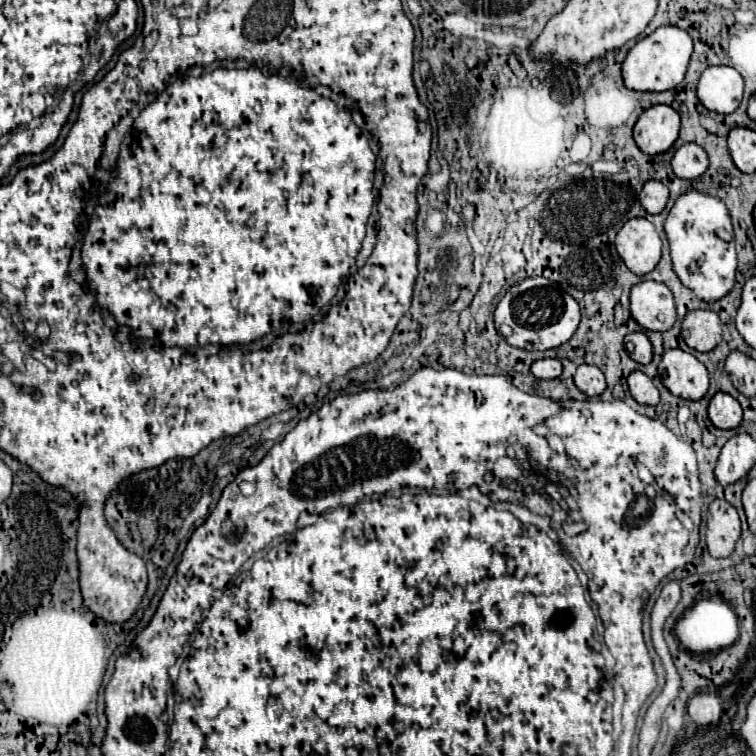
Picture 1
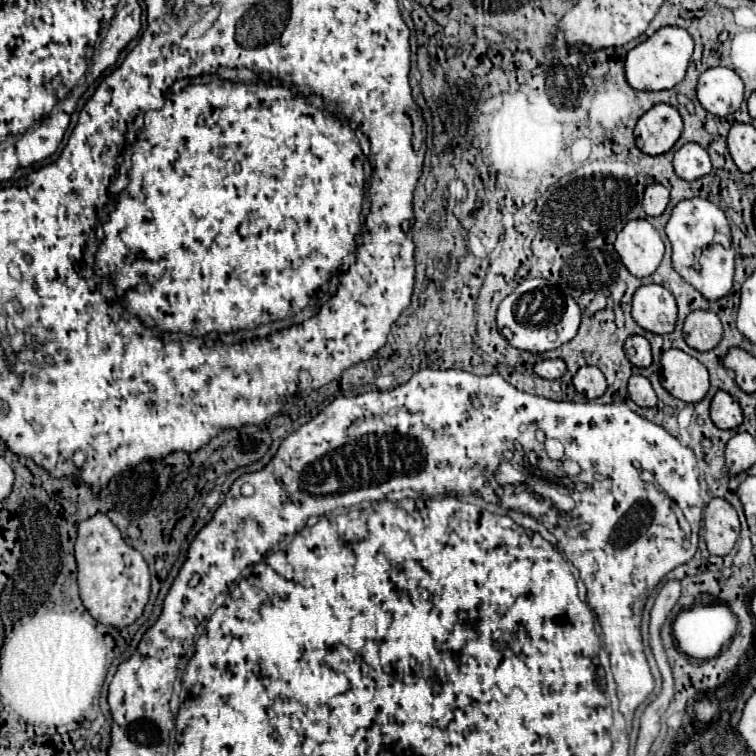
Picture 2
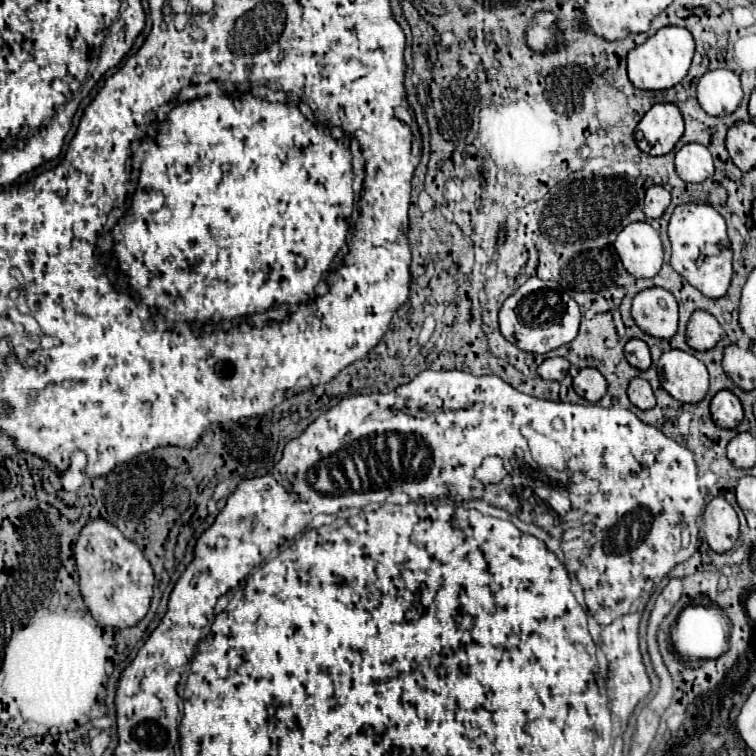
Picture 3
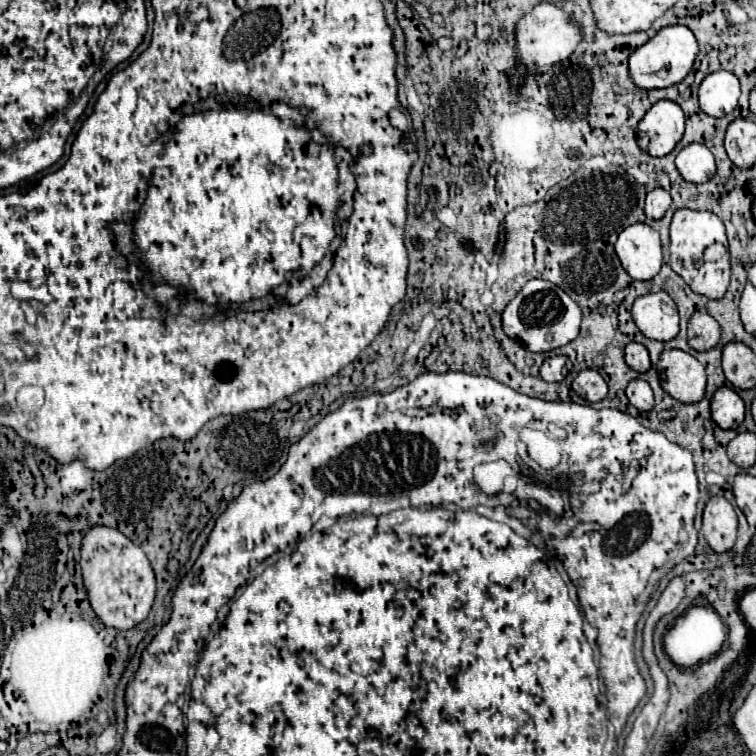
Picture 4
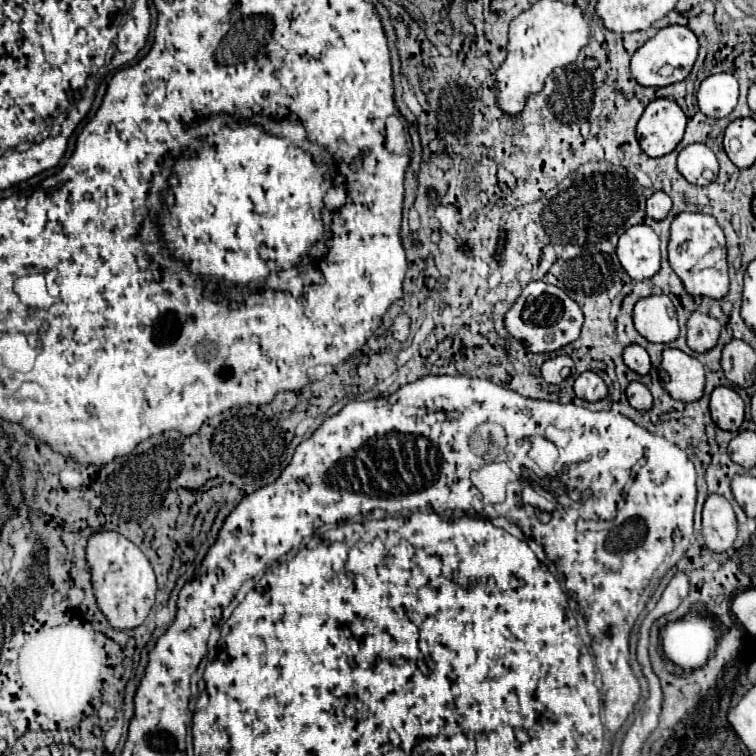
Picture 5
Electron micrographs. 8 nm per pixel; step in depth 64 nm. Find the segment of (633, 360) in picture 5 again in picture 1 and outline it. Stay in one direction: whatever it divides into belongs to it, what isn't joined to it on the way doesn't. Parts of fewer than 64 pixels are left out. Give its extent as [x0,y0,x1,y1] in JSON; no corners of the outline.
[624,332,652,364]

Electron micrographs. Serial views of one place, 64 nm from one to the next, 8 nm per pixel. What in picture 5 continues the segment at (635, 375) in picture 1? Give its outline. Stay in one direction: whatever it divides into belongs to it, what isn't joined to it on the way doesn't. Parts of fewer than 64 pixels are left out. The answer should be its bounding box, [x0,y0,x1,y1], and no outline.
[626,382,652,412]

